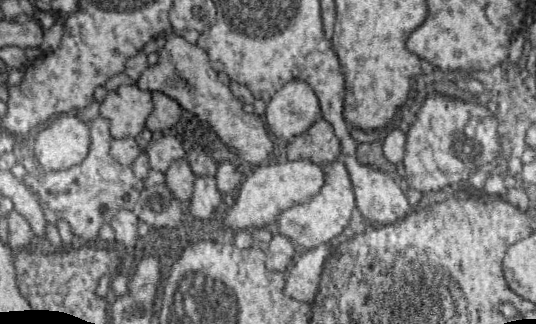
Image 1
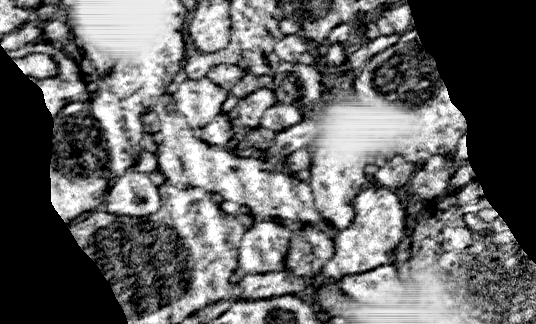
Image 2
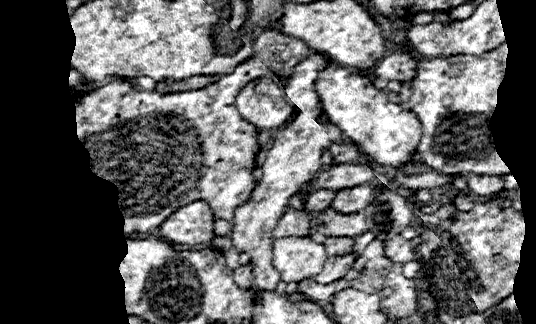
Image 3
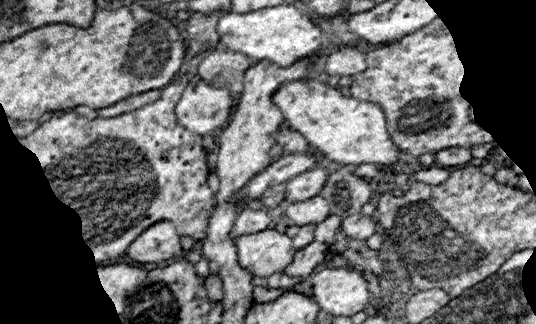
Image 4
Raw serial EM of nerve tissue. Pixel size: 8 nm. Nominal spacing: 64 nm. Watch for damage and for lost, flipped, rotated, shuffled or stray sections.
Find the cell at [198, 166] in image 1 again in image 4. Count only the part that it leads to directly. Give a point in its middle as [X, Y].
[275, 194]

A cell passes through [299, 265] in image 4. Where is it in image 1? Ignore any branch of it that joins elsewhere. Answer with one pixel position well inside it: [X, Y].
[127, 151]

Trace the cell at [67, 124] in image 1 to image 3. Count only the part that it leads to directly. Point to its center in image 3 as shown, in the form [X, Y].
[361, 314]

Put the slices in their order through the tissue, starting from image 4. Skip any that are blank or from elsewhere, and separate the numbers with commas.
4, 3, 2, 1

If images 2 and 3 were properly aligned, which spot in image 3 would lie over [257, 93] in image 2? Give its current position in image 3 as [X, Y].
[351, 231]

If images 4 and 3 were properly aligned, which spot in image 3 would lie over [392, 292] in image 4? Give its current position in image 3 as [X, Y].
[412, 322]

